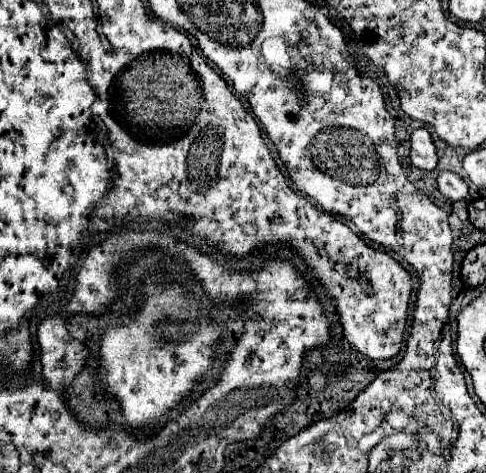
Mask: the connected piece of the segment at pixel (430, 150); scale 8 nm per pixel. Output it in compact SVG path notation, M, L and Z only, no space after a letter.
M419 128L411 134L411 164L419 170L435 170L437 166L437 152L431 140L431 134L425 128Z

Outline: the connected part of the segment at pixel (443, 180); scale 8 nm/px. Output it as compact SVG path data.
M441 172L437 176L437 186L439 186L439 192L449 200L463 200L469 192L465 180L455 172Z

